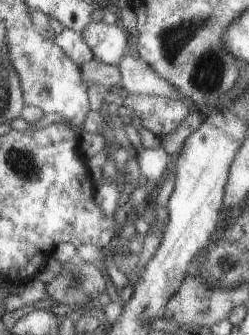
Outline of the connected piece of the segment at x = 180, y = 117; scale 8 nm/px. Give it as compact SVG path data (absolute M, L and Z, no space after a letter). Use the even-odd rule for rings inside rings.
M123 94L122 105L131 109L131 117L140 119L140 125L160 139L177 131L191 111L187 104L179 99L155 94Z

